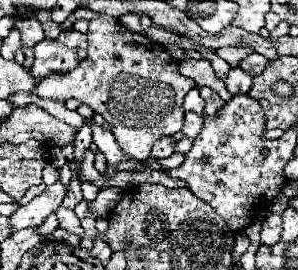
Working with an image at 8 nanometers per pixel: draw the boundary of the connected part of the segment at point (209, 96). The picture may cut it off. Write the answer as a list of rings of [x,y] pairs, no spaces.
[[[201,87],[201,97],[205,99],[205,115],[213,115],[213,113],[217,113],[219,109],[221,109],[221,105],[225,103],[225,101],[221,101],[221,97],[213,91],[213,89],[209,89],[209,87]]]

